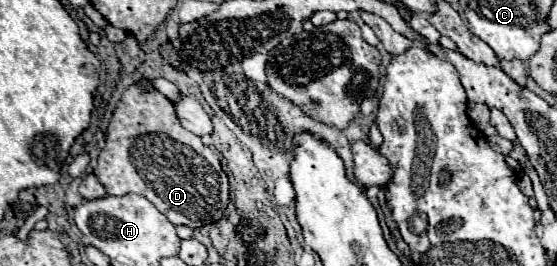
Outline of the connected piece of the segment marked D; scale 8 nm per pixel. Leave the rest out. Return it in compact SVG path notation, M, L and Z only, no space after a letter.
M141 83L129 85L123 91L121 101L117 103L117 109L113 111L105 147L99 153L97 177L109 195L143 195L173 225L187 225L191 229L219 221L229 203L229 183L227 175L221 169L219 157L207 145L203 145L203 141L197 135L181 127L175 115L175 107L165 95L161 95L157 89L143 89Z

